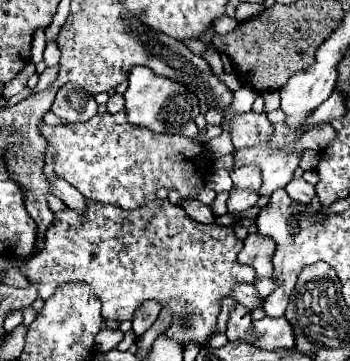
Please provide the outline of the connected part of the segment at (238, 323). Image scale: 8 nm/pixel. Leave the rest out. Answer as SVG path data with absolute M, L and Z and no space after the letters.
M236 305L236 311L232 311L228 319L228 331L226 331L230 341L244 341L244 343L254 343L256 333L252 329L252 319L250 313L244 311L244 307Z

